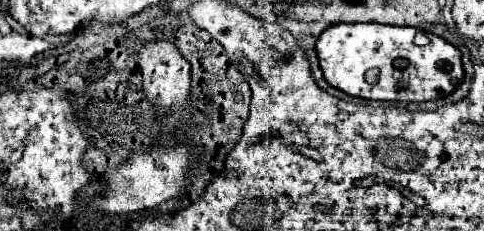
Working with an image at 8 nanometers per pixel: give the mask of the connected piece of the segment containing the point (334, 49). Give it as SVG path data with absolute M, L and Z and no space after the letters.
M355 23L355 25L333 25L325 29L317 41L319 63L323 75L329 85L341 89L351 97L371 99L371 101L431 101L447 97L455 91L459 81L463 79L463 63L461 51L447 43L437 35L429 35L431 43L425 47L417 47L413 43L415 27L393 27L393 25L377 25L377 23Z

